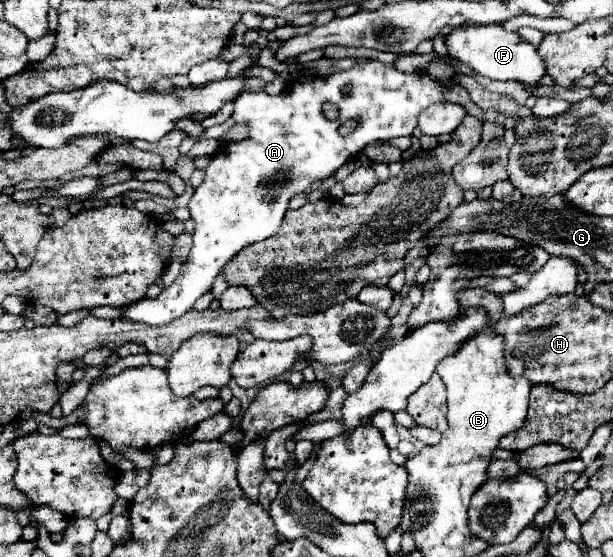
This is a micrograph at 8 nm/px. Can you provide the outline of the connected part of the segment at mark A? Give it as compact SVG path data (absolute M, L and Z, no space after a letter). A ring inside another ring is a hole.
M365 61L361 65L355 65L349 71L339 71L329 77L301 75L301 81L299 79L291 81L289 89L283 89L279 95L267 95L263 91L261 93L241 93L235 101L233 121L237 125L245 125L249 129L249 137L239 143L221 145L207 167L207 177L201 187L195 189L195 195L189 201L191 219L195 221L193 247L191 247L187 261L181 267L179 277L173 281L173 285L165 287L155 299L145 297L145 299L139 299L137 303L123 307L121 319L145 323L145 325L165 325L165 323L171 323L177 317L181 317L185 311L189 311L195 305L195 301L203 293L207 293L211 289L215 277L221 273L225 263L235 253L239 253L247 245L263 241L279 231L281 219L287 211L287 201L291 197L309 189L309 185L315 179L329 177L349 157L363 151L369 143L389 141L389 139L401 137L401 135L411 135L413 129L417 127L419 113L437 101L443 101L443 87L437 81L433 81L427 73L401 73L393 65L387 65L381 61ZM345 85L351 85L351 95L347 95L347 97L343 97ZM325 103L337 105L337 109L339 109L337 119L331 121L323 115ZM347 121L355 121L355 127L349 133L341 133L339 127Z

